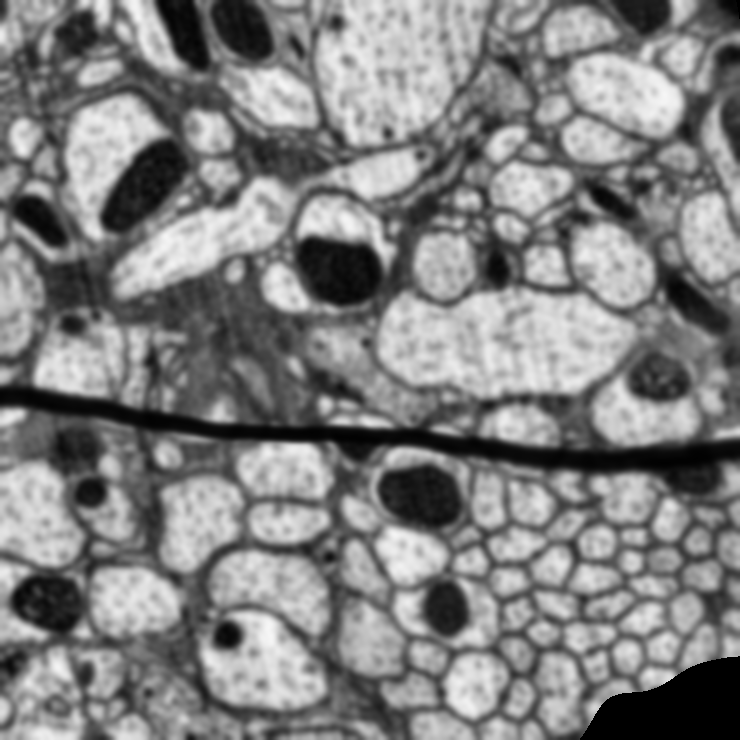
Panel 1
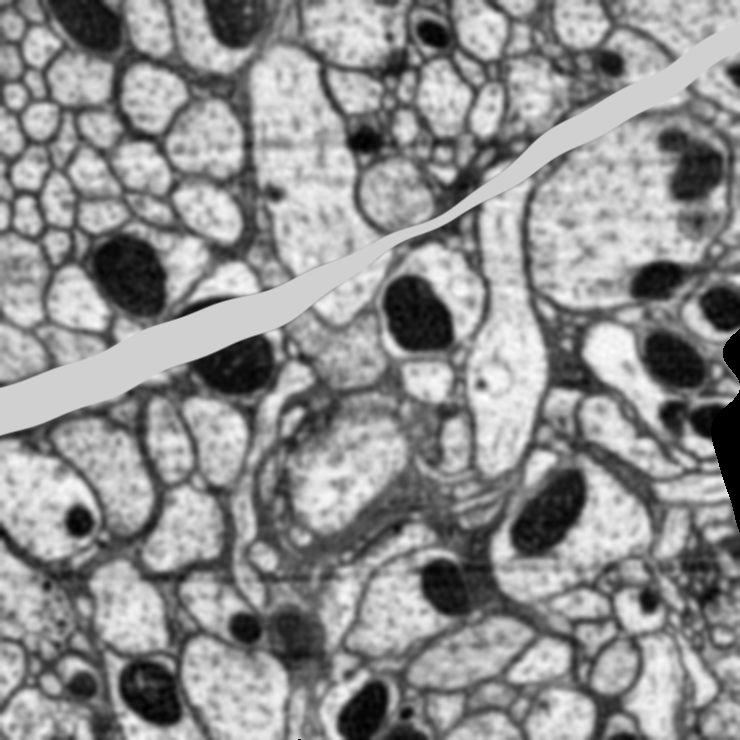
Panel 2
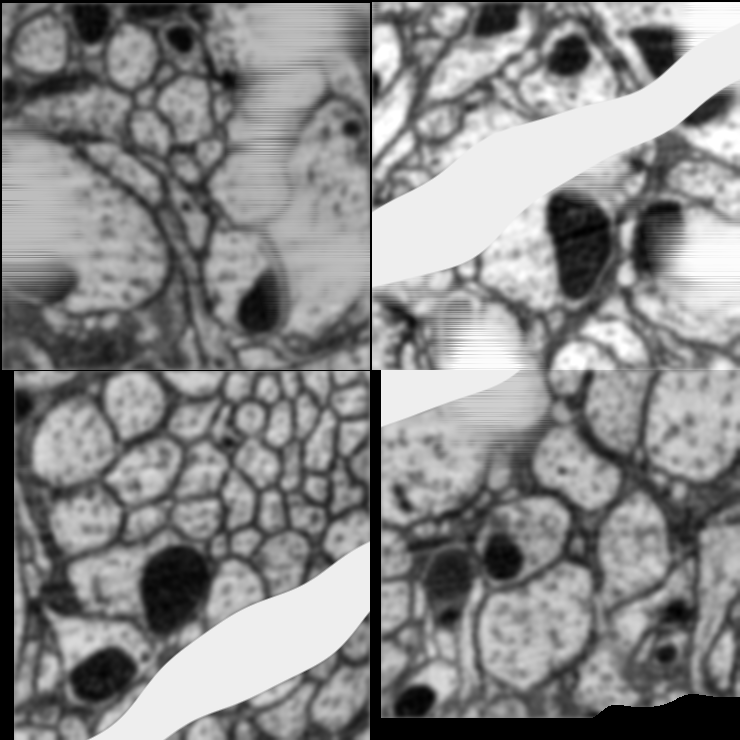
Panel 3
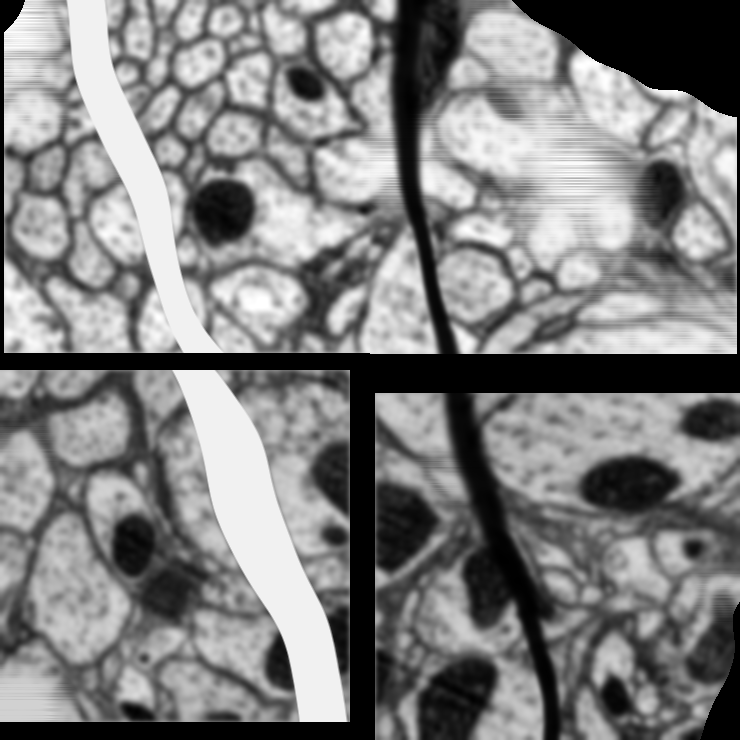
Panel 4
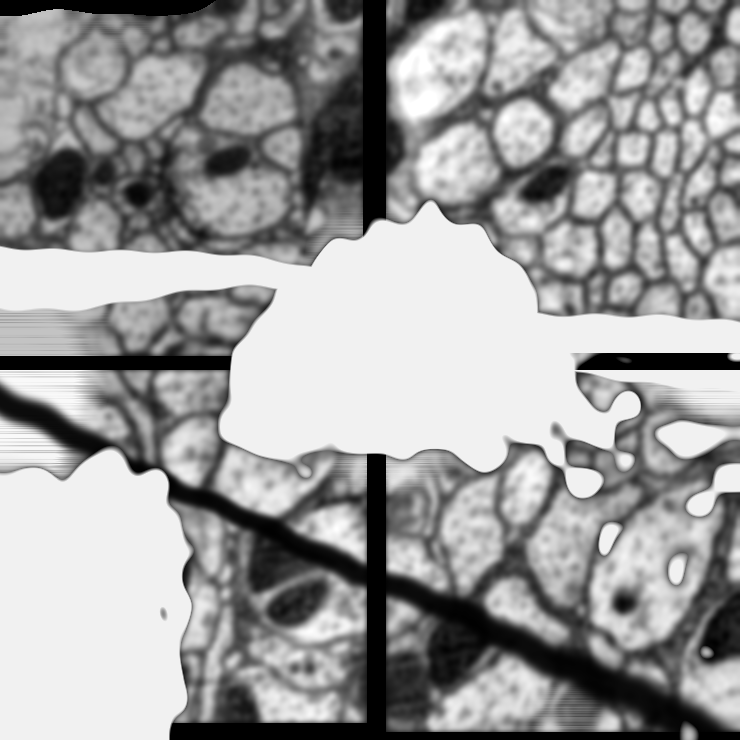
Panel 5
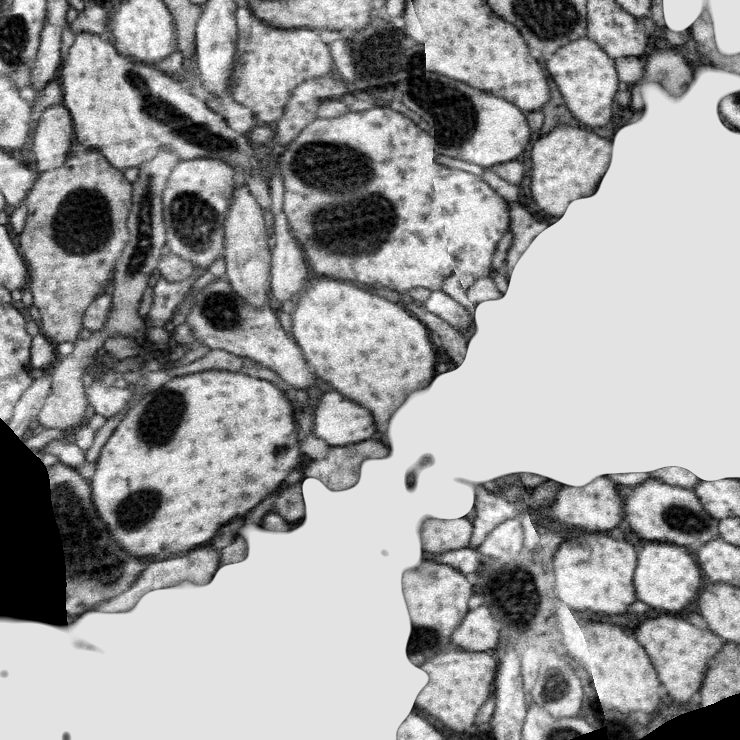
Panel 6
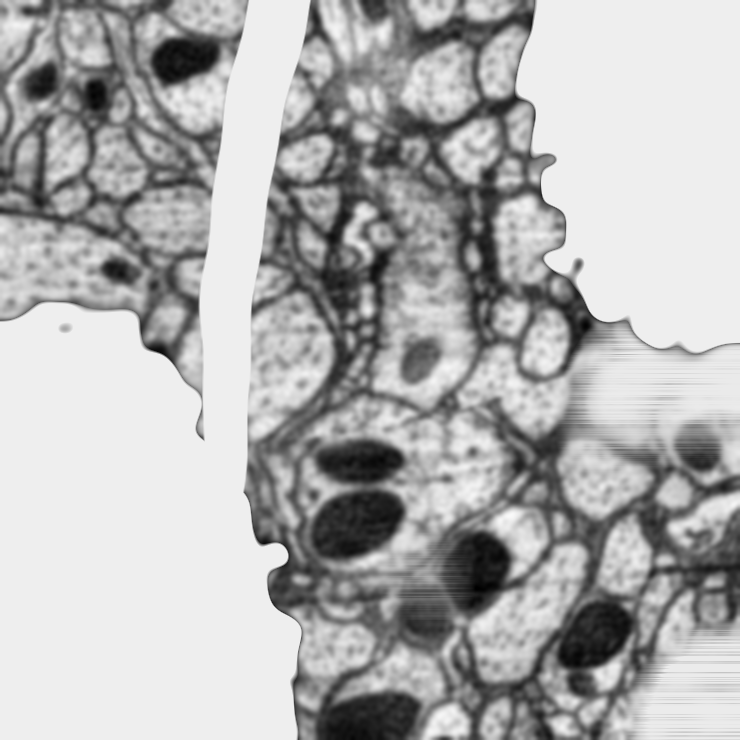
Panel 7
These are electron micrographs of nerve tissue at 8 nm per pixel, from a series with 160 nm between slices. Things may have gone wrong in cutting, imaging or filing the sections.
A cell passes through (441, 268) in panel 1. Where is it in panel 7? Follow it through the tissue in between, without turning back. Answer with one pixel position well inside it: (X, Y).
(184, 219)

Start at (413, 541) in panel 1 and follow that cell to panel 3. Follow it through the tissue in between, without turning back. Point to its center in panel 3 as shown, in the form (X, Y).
(236, 597)

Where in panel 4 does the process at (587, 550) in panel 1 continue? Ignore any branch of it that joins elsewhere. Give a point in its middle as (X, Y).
(226, 20)

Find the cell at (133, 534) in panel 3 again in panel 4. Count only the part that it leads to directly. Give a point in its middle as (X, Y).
(288, 154)

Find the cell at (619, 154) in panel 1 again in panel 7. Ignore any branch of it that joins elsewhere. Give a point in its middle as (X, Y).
(68, 152)

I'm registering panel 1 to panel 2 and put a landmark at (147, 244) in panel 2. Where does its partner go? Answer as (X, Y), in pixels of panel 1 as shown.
(458, 470)

